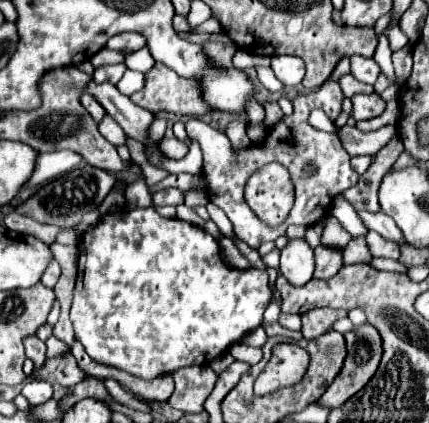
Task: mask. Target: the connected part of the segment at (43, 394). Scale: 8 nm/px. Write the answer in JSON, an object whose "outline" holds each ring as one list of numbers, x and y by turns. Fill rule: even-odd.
{"outline":[[29,381,23,385,21,393,27,397,27,401,31,405,39,405,39,403,45,403,53,397,53,387,47,381]]}

